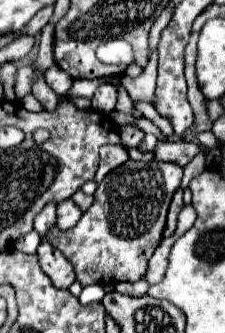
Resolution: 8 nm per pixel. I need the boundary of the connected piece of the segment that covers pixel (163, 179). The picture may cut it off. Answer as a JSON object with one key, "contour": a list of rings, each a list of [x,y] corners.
{"contour":[[[129,159],[105,175],[95,191],[95,203],[73,229],[59,233],[53,227],[47,239],[71,261],[81,285],[139,281],[145,277],[147,263],[163,239],[167,209],[181,177],[183,169],[175,163]]]}

